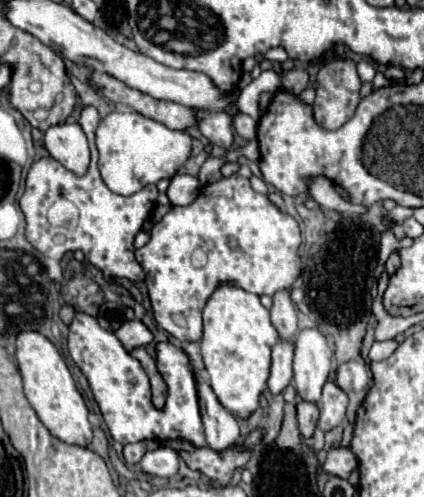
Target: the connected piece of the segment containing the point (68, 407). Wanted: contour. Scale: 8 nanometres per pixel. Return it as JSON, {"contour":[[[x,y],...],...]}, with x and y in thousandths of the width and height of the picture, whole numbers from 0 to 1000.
{"contour":[[[52,664],[38,676],[38,728],[57,765],[57,793],[118,873],[156,893],[208,897],[217,889],[208,821],[137,700],[90,664]]]}

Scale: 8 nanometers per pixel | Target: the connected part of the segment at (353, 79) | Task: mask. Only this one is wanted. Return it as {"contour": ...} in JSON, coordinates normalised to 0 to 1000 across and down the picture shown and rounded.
{"contour":[[[788,121],[755,137],[745,157],[745,201],[736,209],[741,241],[764,262],[792,262],[811,245],[821,245],[849,205],[849,157],[840,145],[840,129],[830,121]]]}

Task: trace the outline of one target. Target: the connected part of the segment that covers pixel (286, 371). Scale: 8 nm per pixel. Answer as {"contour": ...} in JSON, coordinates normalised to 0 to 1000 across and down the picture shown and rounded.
{"contour":[[[665,684],[642,704],[642,736],[637,736],[637,761],[632,761],[632,789],[637,793],[665,793],[670,781],[684,773],[689,761],[689,688],[670,692]]]}

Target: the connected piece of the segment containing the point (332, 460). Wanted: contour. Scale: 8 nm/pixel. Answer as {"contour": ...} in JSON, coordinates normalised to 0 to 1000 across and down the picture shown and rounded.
{"contour":[[[788,897],[774,909],[769,930],[755,938],[755,950],[821,966],[840,938],[844,938],[844,926],[840,926],[840,918],[830,913],[825,901],[797,901],[797,897]]]}

